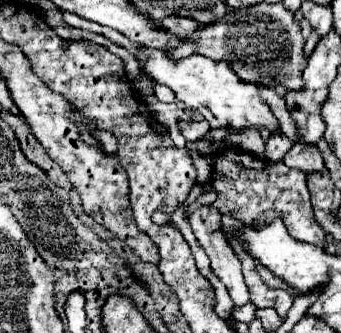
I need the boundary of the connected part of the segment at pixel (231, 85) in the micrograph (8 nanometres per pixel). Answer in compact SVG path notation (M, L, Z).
M140 47L136 59L140 61L144 73L160 85L166 85L174 91L176 99L186 103L188 109L196 109L204 115L210 127L224 129L240 129L240 127L266 127L268 131L278 129L278 119L272 115L268 105L260 99L258 89L252 83L242 83L234 69L226 61L212 61L204 55L190 55L182 59L174 59L170 51Z

